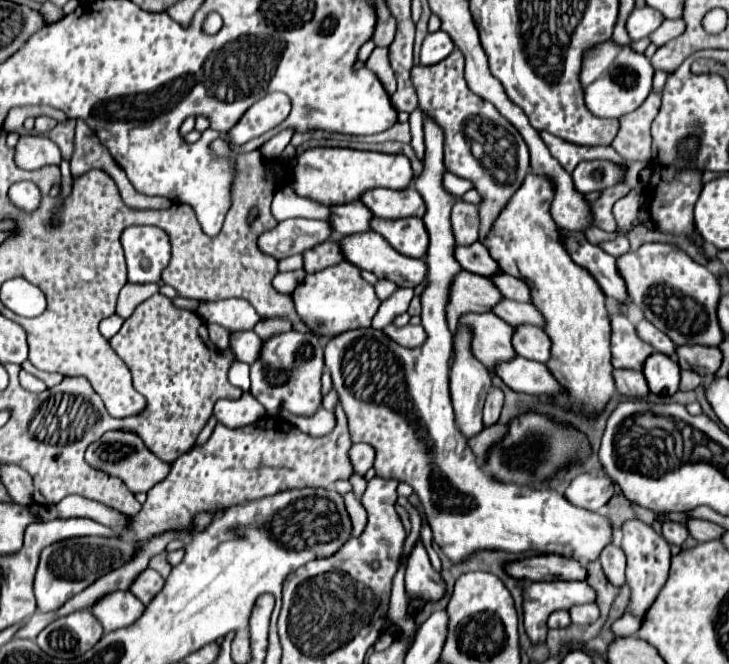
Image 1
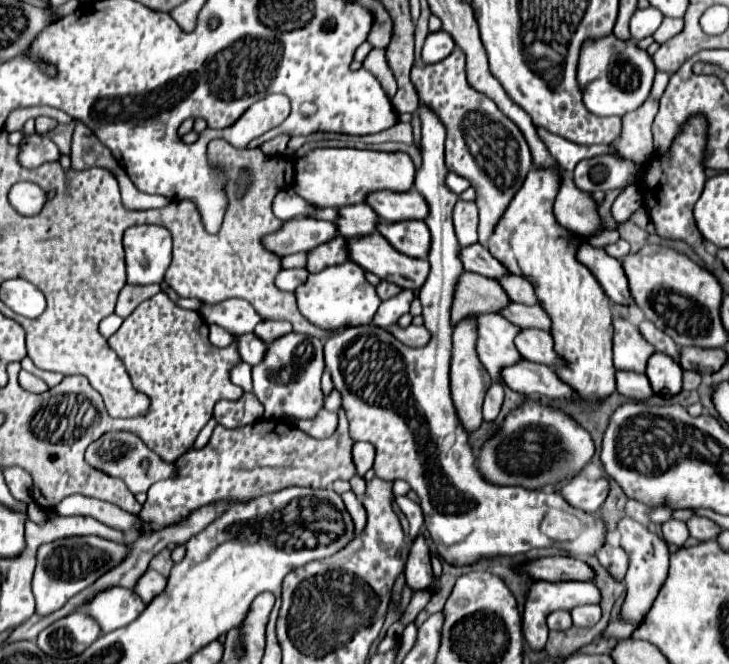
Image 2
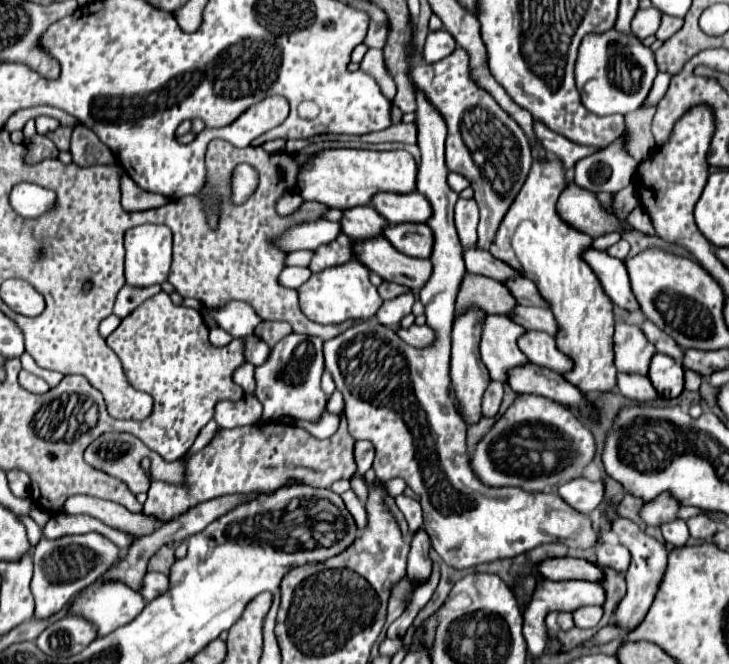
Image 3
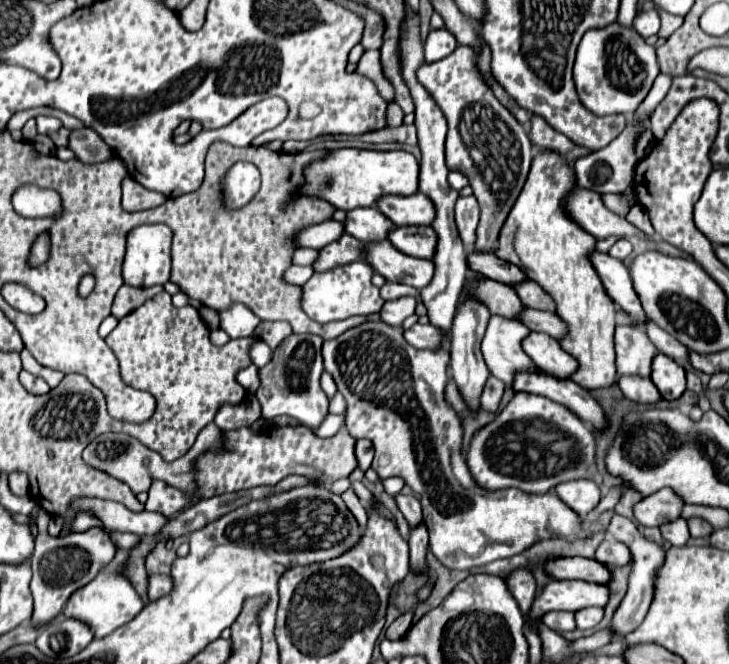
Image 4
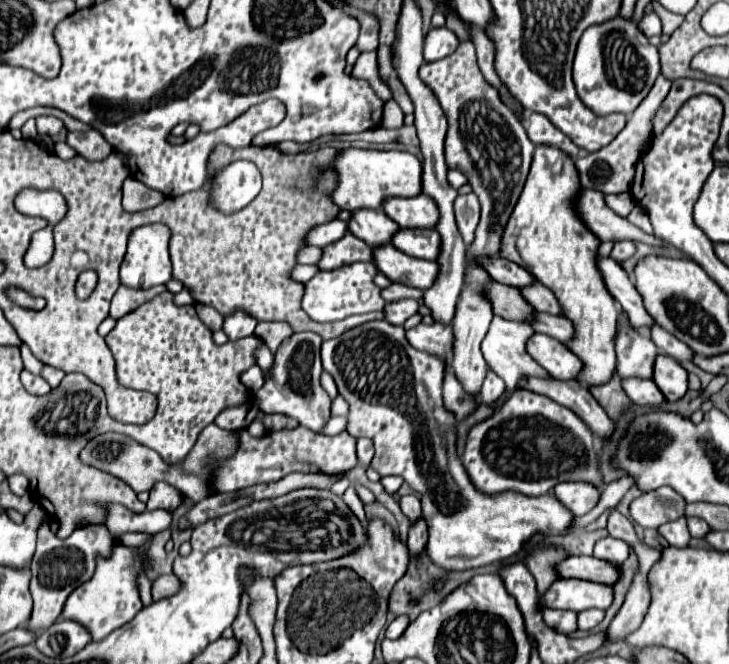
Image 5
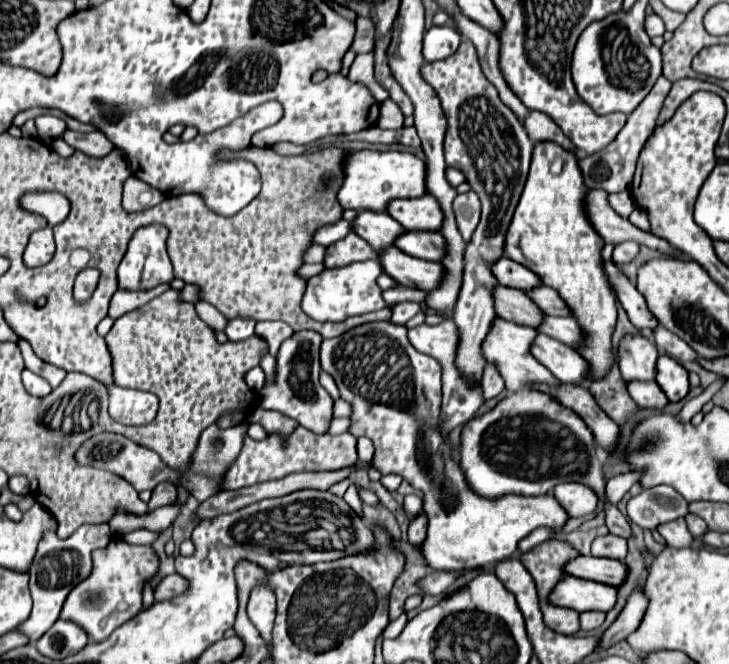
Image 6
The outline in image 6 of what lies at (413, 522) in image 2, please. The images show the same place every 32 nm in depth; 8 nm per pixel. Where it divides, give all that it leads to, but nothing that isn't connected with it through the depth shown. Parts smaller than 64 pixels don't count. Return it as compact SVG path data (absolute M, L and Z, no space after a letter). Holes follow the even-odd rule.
M410 494L404 498L404 510L408 514L408 518L414 518L416 514L422 512L422 498L416 494Z

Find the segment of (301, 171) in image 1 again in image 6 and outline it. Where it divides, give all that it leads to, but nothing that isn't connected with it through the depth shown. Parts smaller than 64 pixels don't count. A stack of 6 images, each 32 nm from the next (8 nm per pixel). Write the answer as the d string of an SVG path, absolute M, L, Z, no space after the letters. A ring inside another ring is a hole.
M352 150L346 158L346 178L338 192L338 202L344 208L354 208L358 212L386 212L388 202L394 198L420 198L426 194L426 164L408 152L372 152L372 150Z

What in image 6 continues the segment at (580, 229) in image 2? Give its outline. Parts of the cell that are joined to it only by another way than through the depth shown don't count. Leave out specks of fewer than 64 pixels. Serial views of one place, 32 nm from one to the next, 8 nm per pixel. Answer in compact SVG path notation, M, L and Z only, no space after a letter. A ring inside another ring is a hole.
M590 190L588 198L586 198L586 212L588 218L594 226L594 230L608 242L608 244L622 244L622 242L638 242L642 246L648 246L652 250L658 250L666 256L678 258L678 260L686 260L686 256L680 250L674 250L664 238L658 238L650 232L644 232L640 228L636 228L634 224L630 224L630 220L618 216L614 212L614 208L608 202L608 194L604 190Z

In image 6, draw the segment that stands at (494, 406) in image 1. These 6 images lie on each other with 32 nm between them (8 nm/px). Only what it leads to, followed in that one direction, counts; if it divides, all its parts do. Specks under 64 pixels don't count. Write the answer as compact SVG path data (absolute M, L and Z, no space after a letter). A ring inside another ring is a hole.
M486 362L486 370L482 372L482 390L484 398L494 398L504 390L502 376L498 374L498 368L494 368L494 362Z

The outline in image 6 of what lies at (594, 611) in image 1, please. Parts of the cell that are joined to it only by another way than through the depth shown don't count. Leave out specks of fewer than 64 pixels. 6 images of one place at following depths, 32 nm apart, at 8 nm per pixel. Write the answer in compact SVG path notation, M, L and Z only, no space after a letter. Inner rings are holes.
M582 612L580 614L582 630L594 630L594 628L598 628L604 622L604 618L606 618L606 614L602 614L602 612Z

